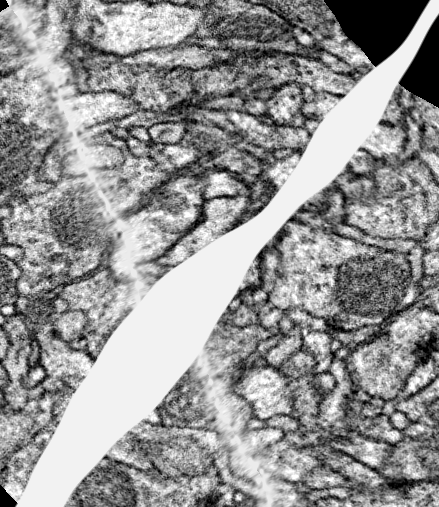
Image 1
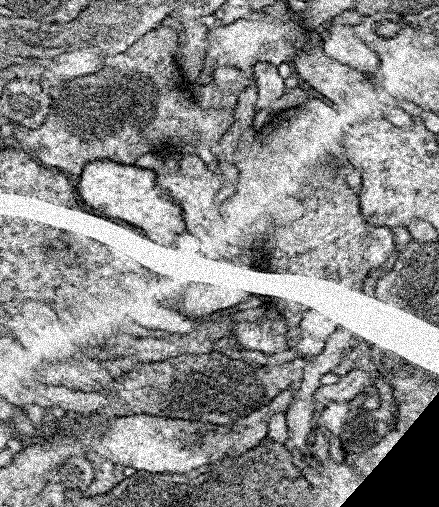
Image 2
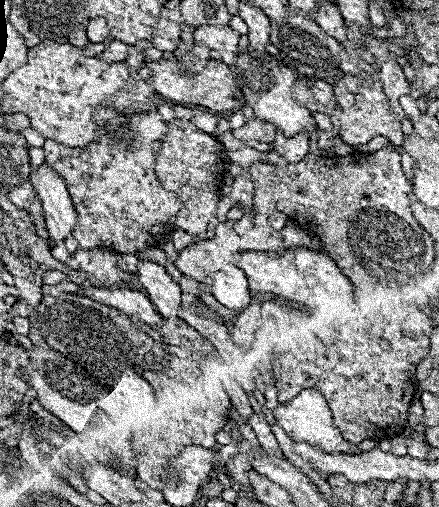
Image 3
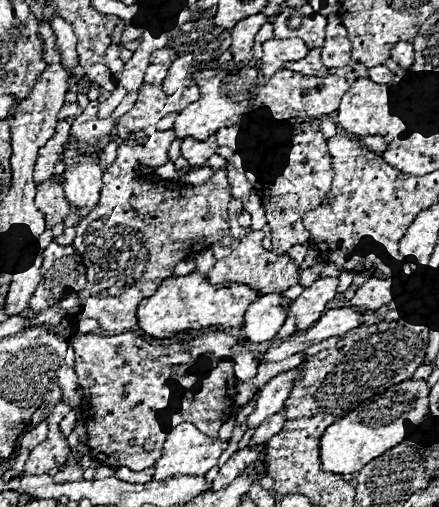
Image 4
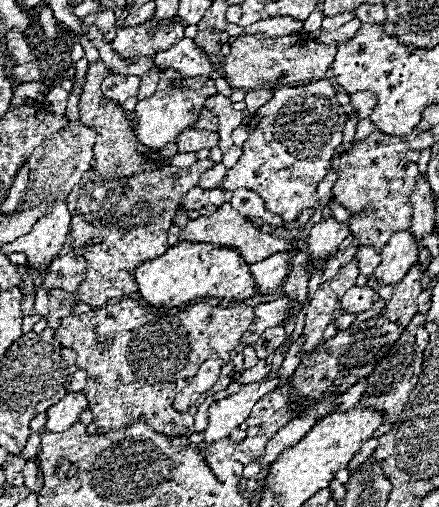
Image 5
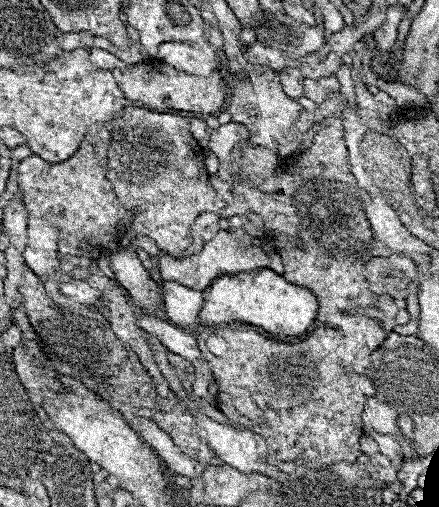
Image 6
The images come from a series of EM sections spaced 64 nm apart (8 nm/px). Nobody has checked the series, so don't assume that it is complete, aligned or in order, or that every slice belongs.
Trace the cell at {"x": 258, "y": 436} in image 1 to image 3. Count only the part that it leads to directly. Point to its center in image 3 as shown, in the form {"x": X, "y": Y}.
{"x": 345, "y": 98}

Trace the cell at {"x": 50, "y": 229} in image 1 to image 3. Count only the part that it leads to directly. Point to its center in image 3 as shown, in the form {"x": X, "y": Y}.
{"x": 369, "y": 390}

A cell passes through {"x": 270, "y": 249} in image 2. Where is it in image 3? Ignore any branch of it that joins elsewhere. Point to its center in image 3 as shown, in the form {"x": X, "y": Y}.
{"x": 119, "y": 205}

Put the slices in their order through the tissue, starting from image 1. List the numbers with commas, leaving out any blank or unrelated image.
1, 5, 6, 2, 4, 3

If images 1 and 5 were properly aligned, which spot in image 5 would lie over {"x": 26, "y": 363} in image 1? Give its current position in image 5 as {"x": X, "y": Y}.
{"x": 17, "y": 274}

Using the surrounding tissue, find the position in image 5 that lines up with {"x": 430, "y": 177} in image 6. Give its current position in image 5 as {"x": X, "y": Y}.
{"x": 10, "y": 174}

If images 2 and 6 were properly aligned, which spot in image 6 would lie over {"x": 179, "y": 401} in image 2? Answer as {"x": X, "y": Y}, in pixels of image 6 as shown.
{"x": 102, "y": 378}

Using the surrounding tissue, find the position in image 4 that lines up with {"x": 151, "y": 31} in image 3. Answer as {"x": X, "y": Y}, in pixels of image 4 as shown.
{"x": 350, "y": 50}

